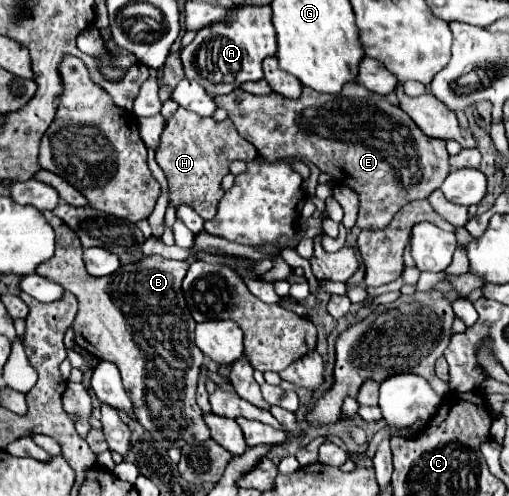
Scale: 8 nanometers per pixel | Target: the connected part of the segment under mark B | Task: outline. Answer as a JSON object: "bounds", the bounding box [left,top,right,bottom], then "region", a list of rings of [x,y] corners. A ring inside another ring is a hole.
{"bounds":[36,213,210,449],"region":[[[44,213],[48,223],[56,231],[56,253],[50,261],[38,265],[36,273],[48,277],[50,281],[60,283],[66,291],[74,293],[78,299],[78,315],[72,323],[74,341],[78,347],[86,349],[98,359],[110,361],[118,367],[122,385],[132,399],[134,415],[138,417],[140,425],[162,443],[164,449],[170,447],[184,447],[192,441],[206,441],[210,439],[210,431],[204,423],[204,413],[196,403],[196,387],[198,387],[198,373],[204,365],[204,353],[194,345],[194,319],[186,309],[186,301],[182,295],[182,279],[188,271],[186,261],[172,261],[160,255],[144,257],[138,263],[130,263],[118,269],[118,273],[110,277],[96,279],[86,273],[82,263],[82,245],[78,235],[56,215]]]}

